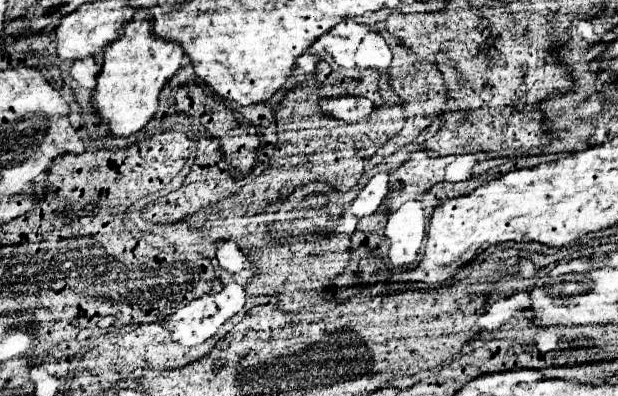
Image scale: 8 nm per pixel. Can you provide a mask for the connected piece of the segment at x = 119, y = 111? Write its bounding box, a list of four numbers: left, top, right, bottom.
[93,18,183,138]

